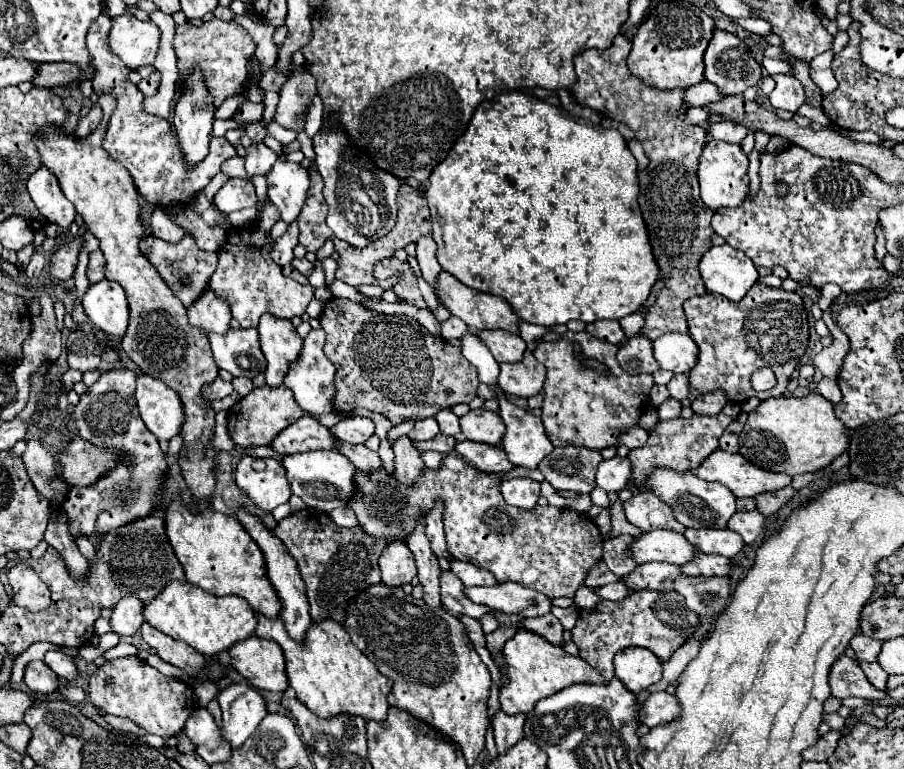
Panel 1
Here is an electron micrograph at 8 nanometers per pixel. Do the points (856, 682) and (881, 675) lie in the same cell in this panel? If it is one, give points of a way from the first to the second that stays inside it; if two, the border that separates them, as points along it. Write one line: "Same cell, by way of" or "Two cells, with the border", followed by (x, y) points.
Two cells, with the border (859, 662), (862, 671), (864, 671), (865, 676), (868, 678), (868, 681), (870, 681), (870, 683), (876, 689), (885, 692)

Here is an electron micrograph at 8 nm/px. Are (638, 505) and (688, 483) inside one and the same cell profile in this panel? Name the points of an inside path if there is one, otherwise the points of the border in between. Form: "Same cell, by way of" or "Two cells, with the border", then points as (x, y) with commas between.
Two cells, with the border (647, 489), (654, 493), (656, 497), (662, 499), (664, 503), (671, 505), (676, 519), (687, 528)

